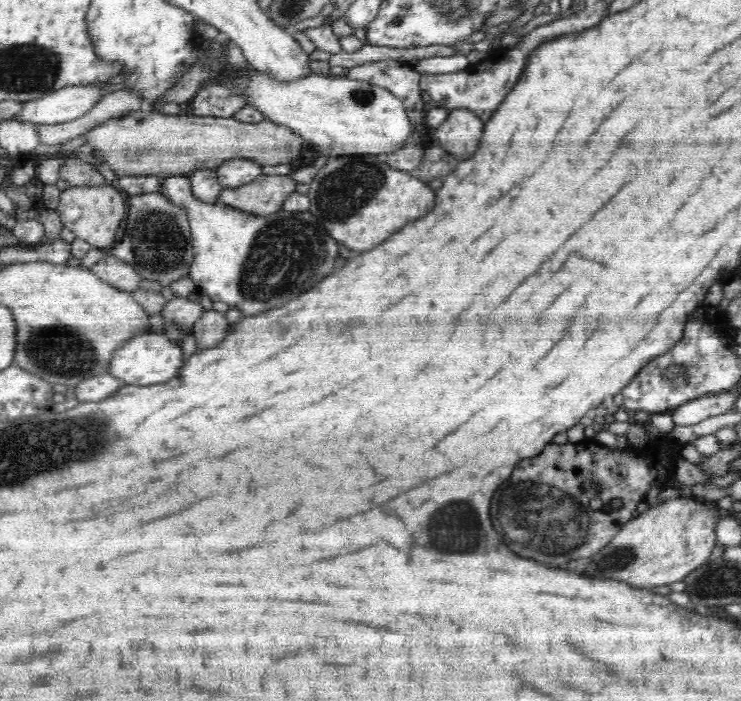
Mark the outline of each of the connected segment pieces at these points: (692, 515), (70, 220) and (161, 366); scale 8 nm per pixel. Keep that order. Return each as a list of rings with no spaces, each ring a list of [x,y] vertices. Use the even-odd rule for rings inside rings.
[[[668,499],[650,506],[620,528],[610,544],[590,556],[586,576],[622,580],[634,588],[651,590],[684,580],[702,566],[716,542],[716,524],[722,518],[720,508],[712,508],[696,499]]]
[[[114,184],[70,186],[61,192],[57,206],[63,226],[77,238],[90,243],[92,248],[107,250],[116,244],[116,233],[126,218],[128,197]]]
[[[148,332],[128,339],[126,344],[113,352],[108,373],[113,374],[126,385],[162,384],[164,380],[170,380],[172,376],[176,376],[176,372],[180,372],[184,362],[181,345],[170,340],[164,332],[161,334]]]

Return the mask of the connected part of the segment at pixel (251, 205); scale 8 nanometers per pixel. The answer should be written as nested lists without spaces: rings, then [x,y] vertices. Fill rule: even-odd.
[[[261,175],[238,188],[222,189],[216,203],[256,216],[268,216],[283,208],[284,201],[296,190],[297,183],[289,175]]]

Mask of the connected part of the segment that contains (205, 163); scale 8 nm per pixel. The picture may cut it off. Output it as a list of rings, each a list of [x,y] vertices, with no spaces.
[[[147,109],[124,114],[122,117],[114,117],[105,124],[97,125],[88,132],[88,144],[96,148],[96,156],[104,162],[108,162],[110,169],[116,177],[122,176],[156,176],[166,178],[185,174],[192,174],[199,169],[216,169],[231,159],[250,159],[260,167],[277,166],[278,164],[292,164],[300,156],[304,145],[304,139],[290,128],[281,127],[268,120],[258,124],[246,124],[231,118],[198,117],[193,115],[164,115],[150,112]]]

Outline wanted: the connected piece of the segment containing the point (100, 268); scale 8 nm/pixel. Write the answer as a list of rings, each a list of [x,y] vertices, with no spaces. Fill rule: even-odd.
[[[107,254],[90,268],[94,275],[112,285],[114,288],[132,293],[139,286],[140,276],[134,272],[134,267],[116,258],[112,254]]]

